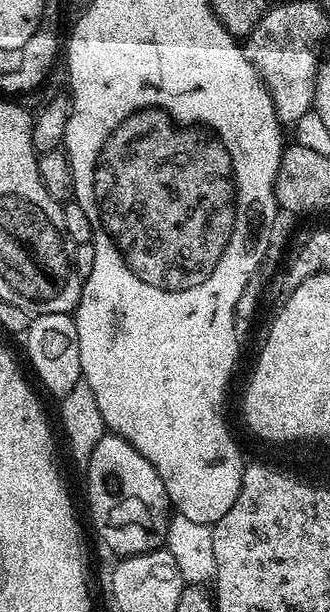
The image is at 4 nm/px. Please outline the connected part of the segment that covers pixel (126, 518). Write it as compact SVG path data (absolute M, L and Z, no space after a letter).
M108 432L93 447L91 457L85 463L87 469L87 505L91 508L91 521L99 532L99 537L120 558L132 557L138 553L148 553L154 549L164 548L167 539L167 522L173 516L171 500L167 498L165 483L153 471L149 459L130 445L124 437Z

